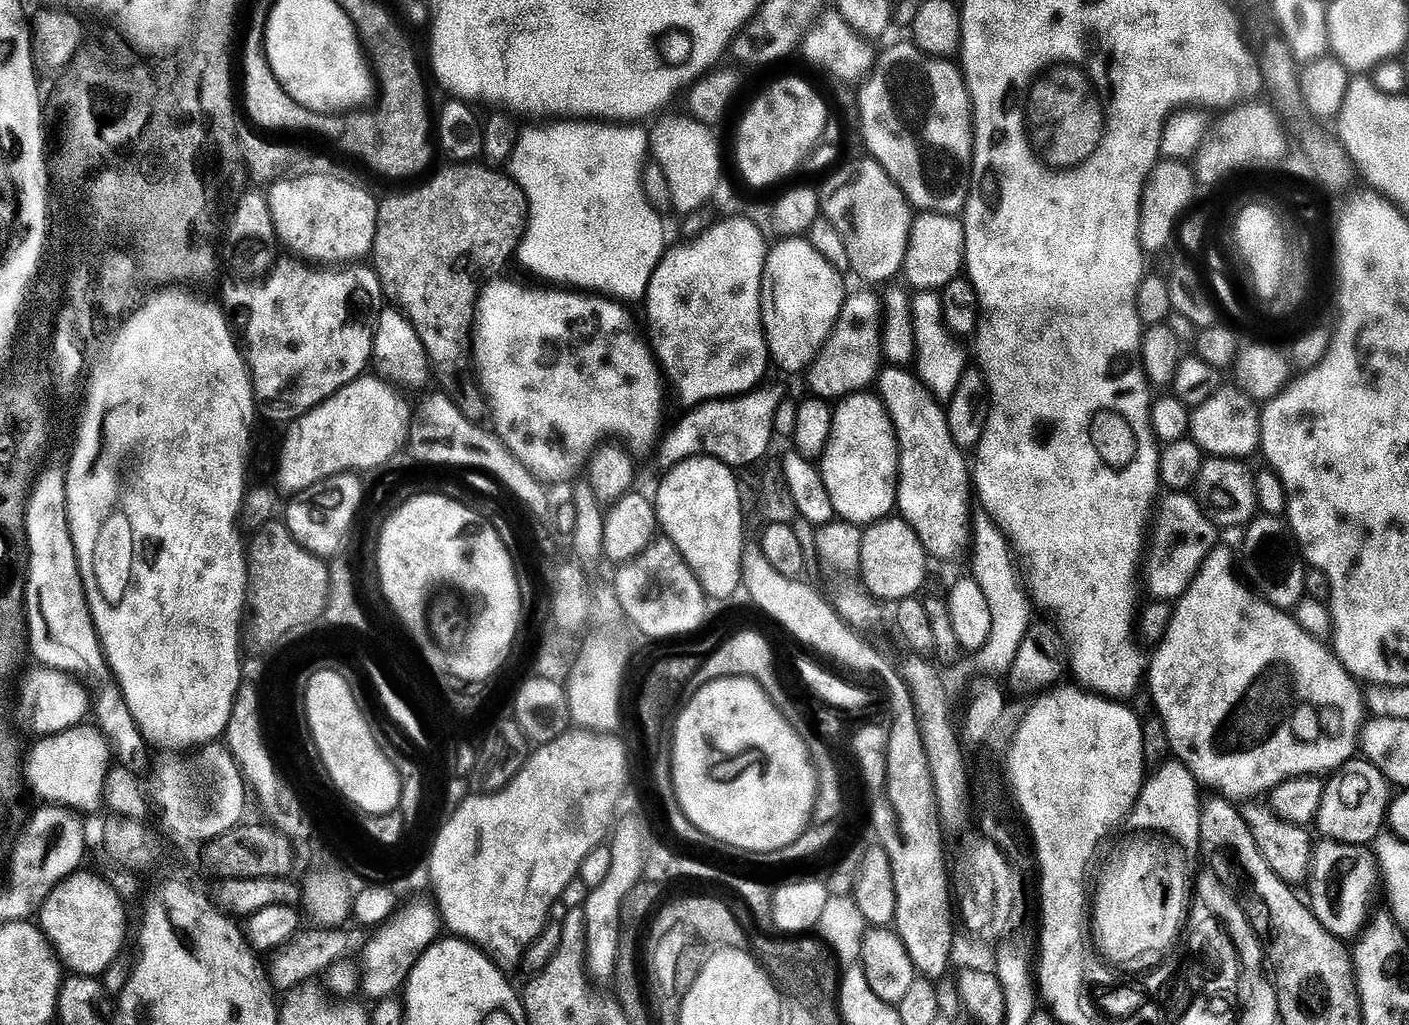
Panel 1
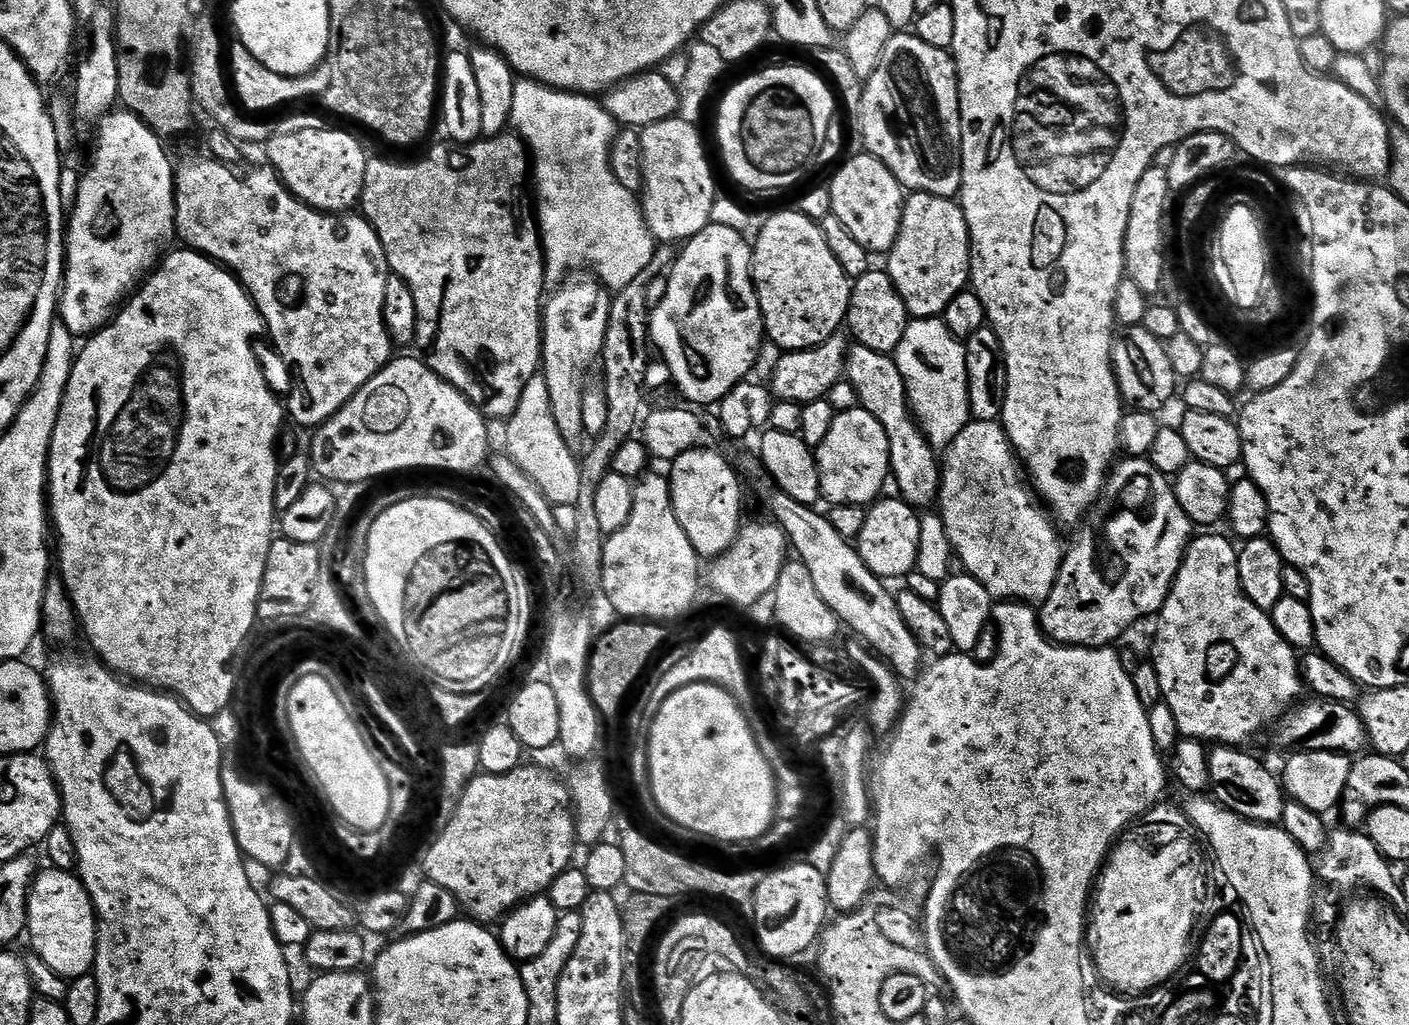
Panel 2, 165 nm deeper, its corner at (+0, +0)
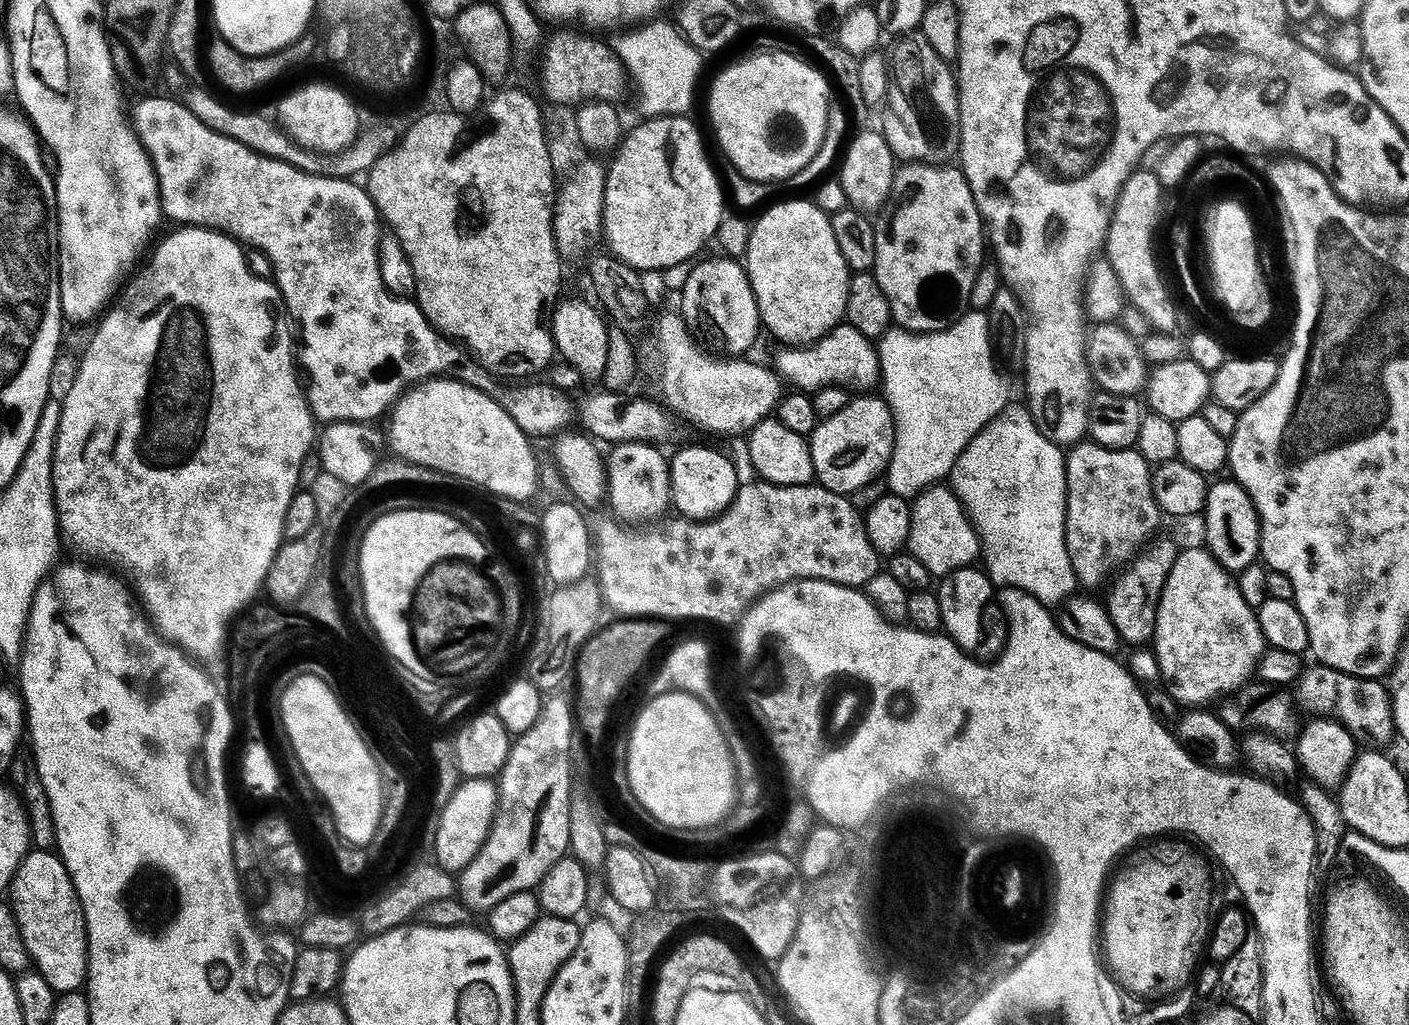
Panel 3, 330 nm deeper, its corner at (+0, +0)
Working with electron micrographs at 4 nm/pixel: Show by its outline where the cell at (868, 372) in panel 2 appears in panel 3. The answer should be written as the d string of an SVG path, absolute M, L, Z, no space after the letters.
M845 322L840 325L828 336L823 336L817 344L811 346L796 346L791 350L784 350L784 353L777 358L774 368L777 373L793 389L799 390L805 394L815 394L821 392L823 388L842 388L851 390L856 394L868 394L873 391L872 387L881 383L880 374L880 354L877 345L868 340L858 330L854 330L852 325Z

